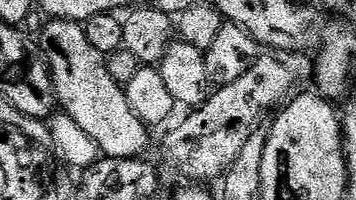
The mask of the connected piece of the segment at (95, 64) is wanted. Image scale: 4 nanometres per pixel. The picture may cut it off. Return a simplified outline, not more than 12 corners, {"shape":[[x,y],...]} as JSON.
{"shape":[[50,20],[42,57],[61,109],[108,158],[151,131],[85,29]]}

